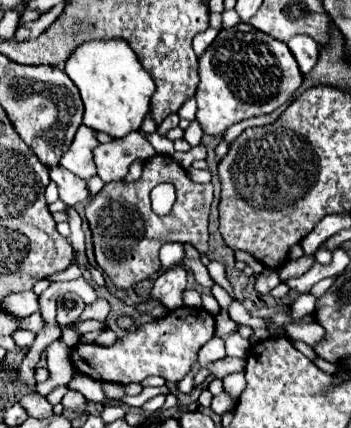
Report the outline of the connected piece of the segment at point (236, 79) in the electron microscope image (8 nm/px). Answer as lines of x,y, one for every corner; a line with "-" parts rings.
245,22
217,34
213,44
199,56
199,78
195,94
199,110
195,118
203,132
213,136
223,136
229,126
245,118
275,112
303,84
303,72
287,44

